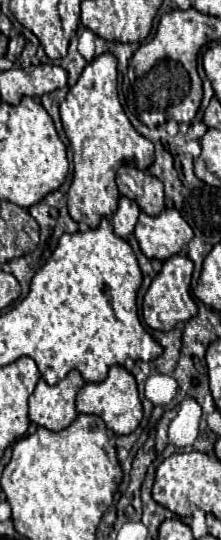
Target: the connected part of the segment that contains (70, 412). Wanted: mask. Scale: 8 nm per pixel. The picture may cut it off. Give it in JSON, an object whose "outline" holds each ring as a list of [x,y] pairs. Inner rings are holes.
{"outline":[[[71,371],[57,385],[47,385],[41,379],[29,397],[29,419],[49,431],[61,431],[69,427],[79,415],[75,409],[75,395],[83,385],[85,381],[77,371]]]}

